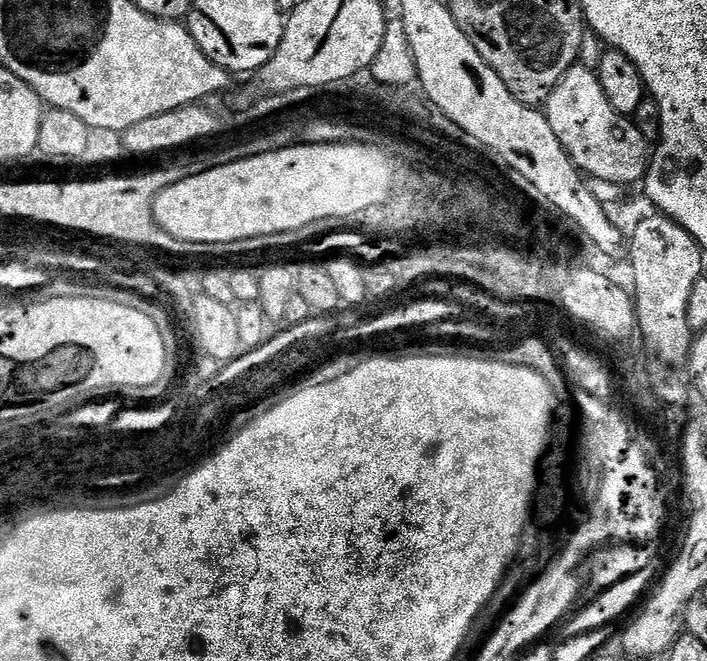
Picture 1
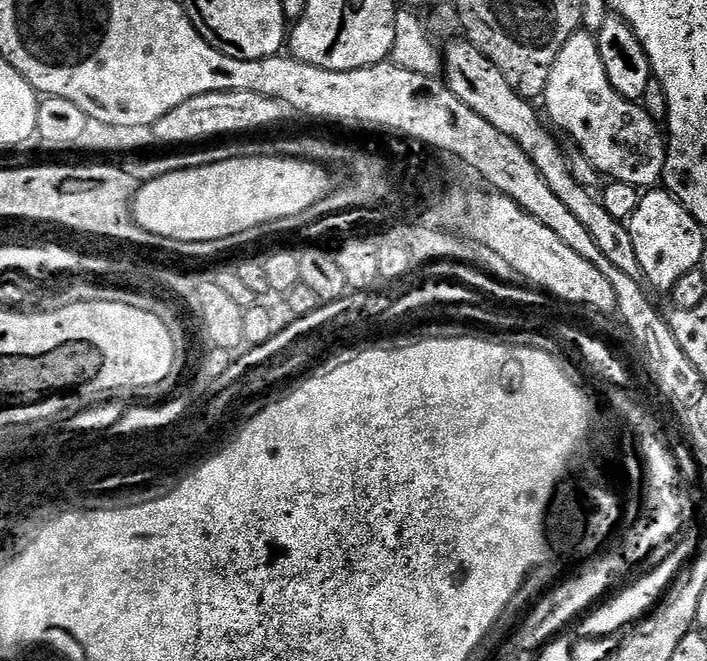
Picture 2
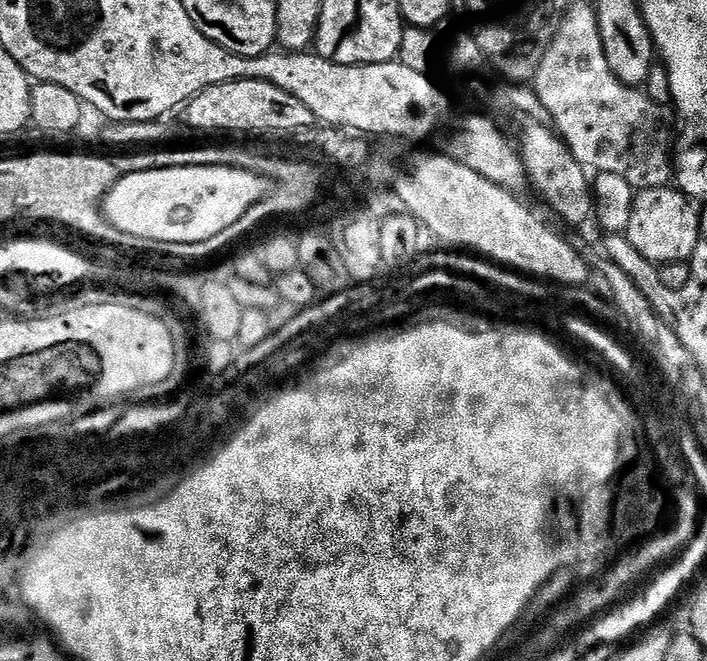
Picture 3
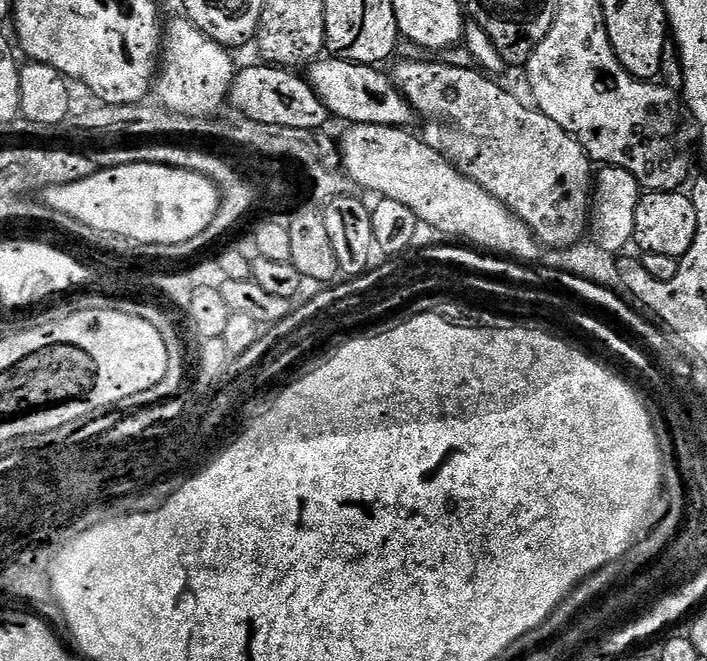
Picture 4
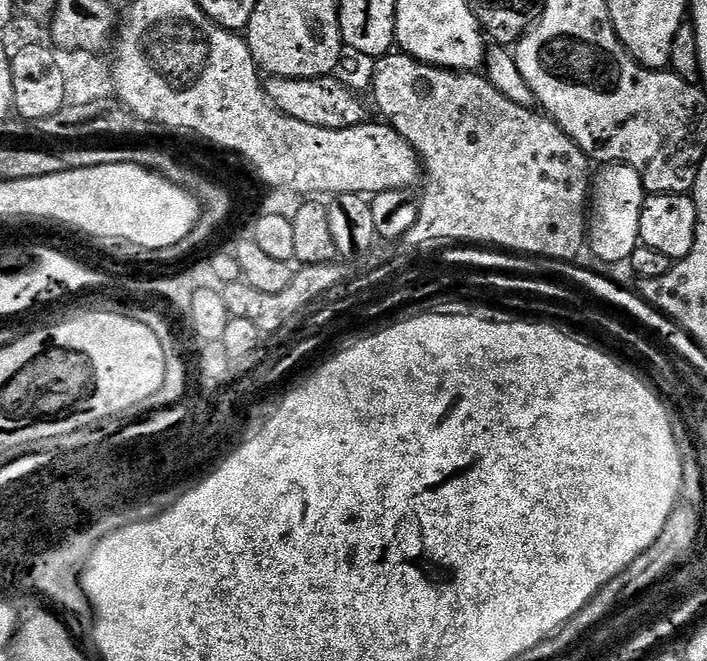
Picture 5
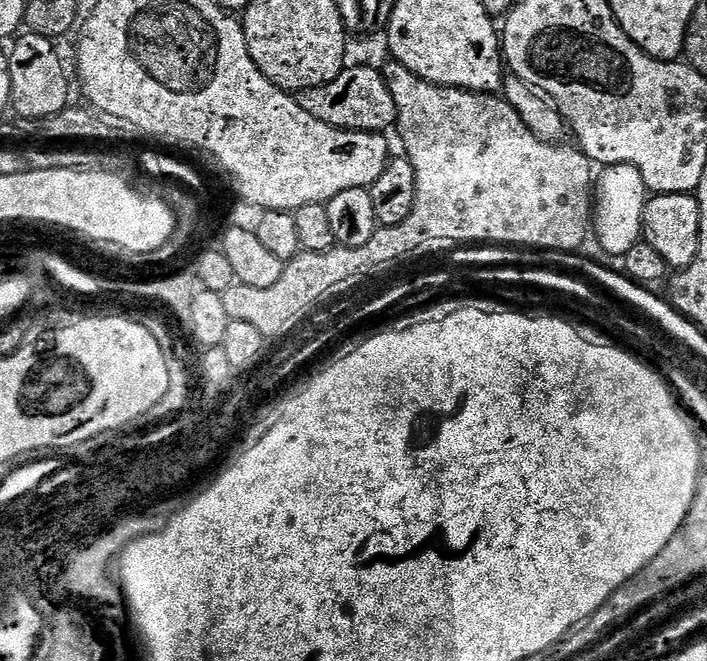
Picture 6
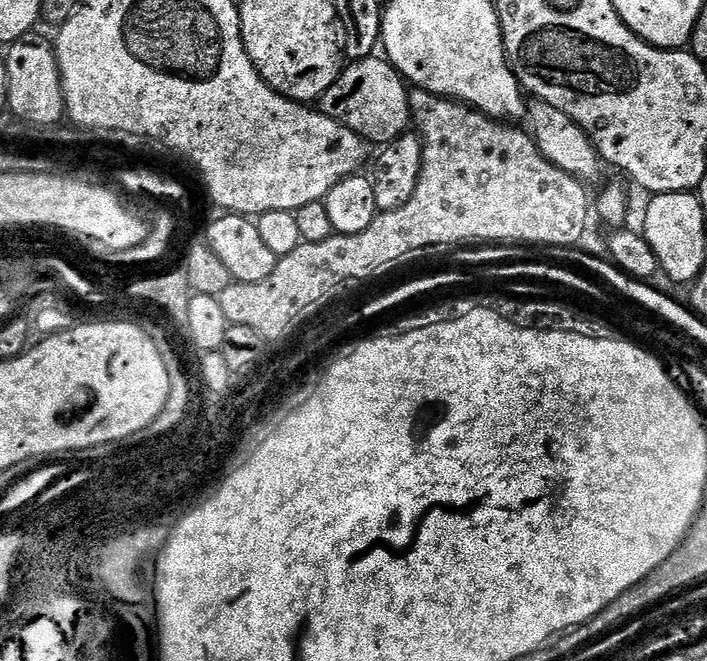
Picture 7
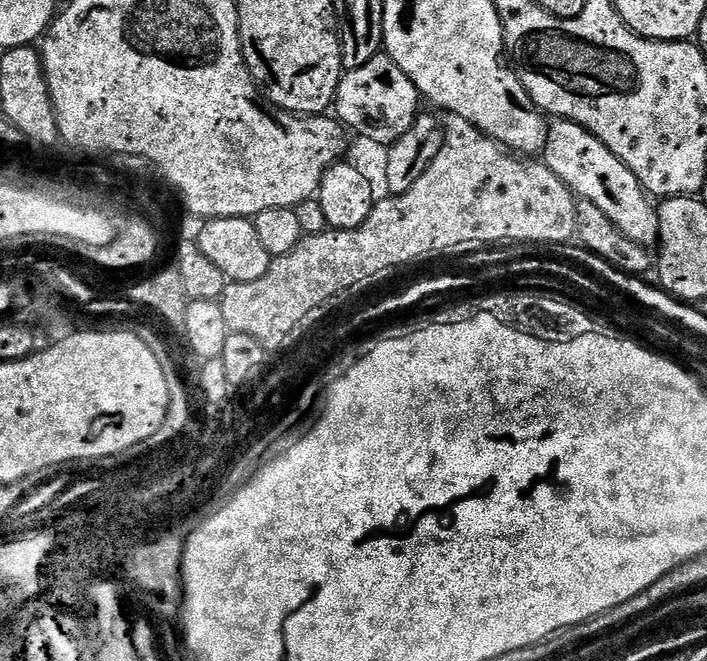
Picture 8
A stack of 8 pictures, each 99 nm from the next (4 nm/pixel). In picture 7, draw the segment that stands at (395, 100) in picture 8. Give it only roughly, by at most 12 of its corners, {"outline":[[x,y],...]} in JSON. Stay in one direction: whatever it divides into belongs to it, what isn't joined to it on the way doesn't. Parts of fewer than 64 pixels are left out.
{"outline":[[376,54],[351,61],[318,108],[383,146],[409,131],[409,85]]}

